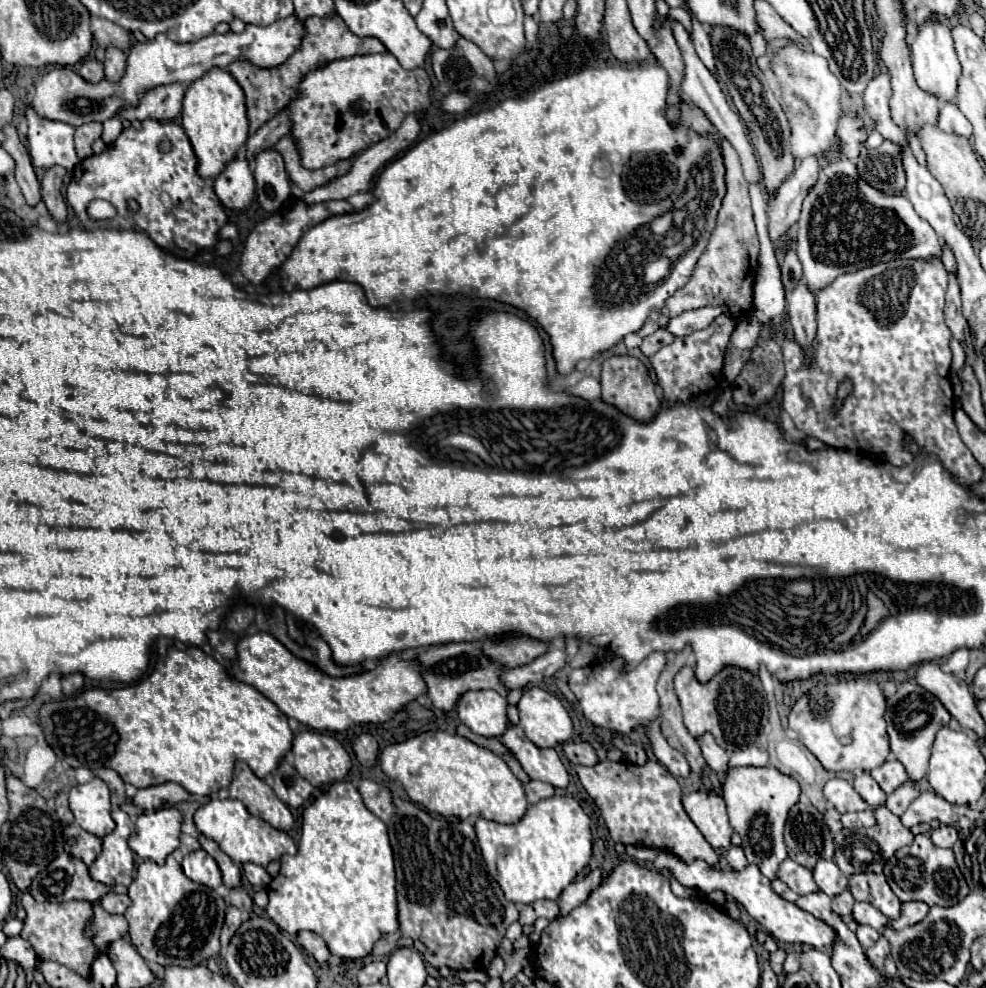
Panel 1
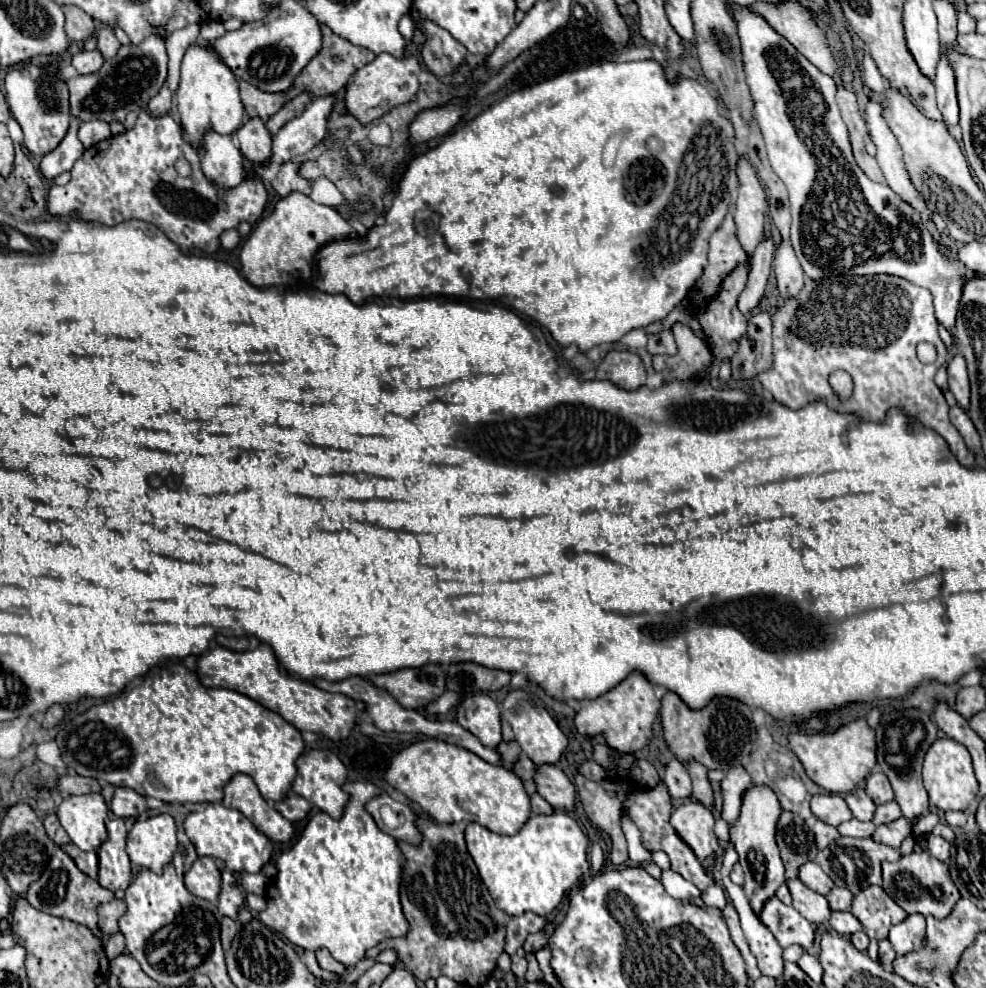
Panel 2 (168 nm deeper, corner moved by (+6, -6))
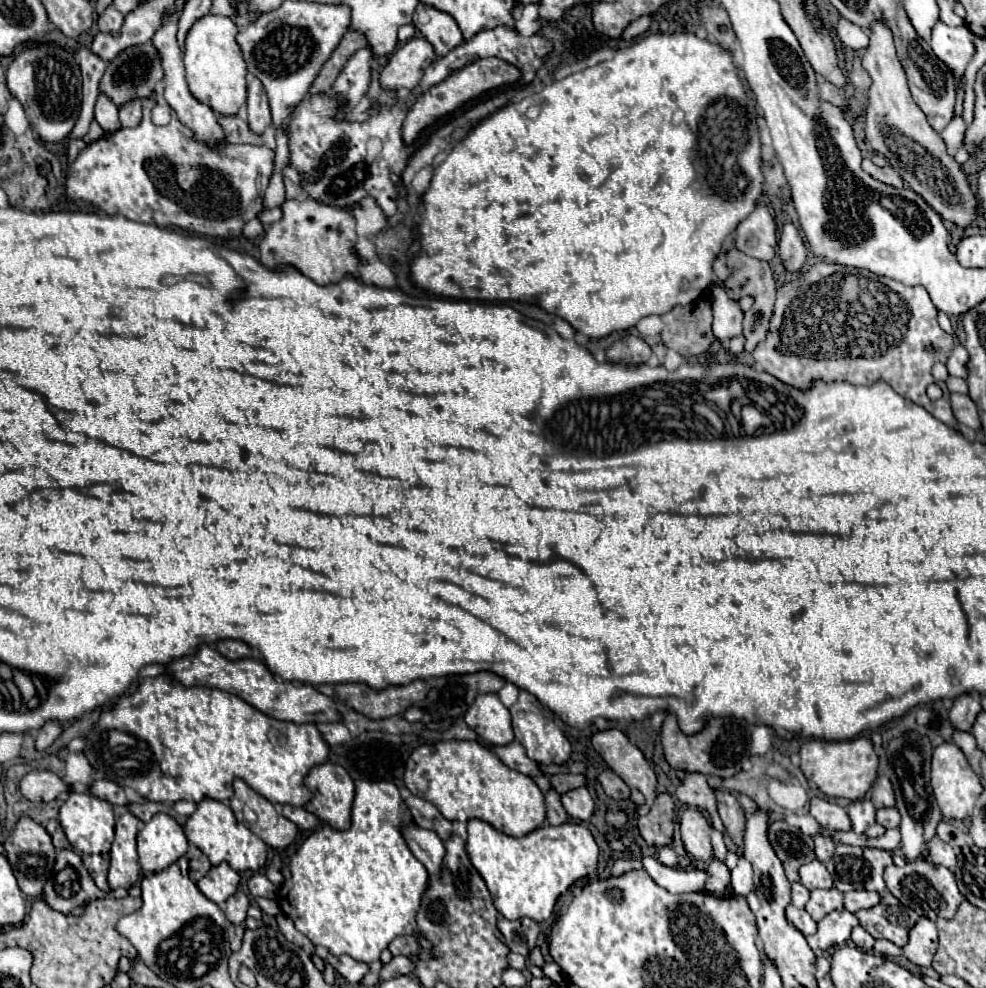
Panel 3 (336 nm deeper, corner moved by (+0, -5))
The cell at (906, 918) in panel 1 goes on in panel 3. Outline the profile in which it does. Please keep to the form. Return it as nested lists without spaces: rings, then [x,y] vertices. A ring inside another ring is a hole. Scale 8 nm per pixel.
[[[920,918],[918,924],[910,930],[908,944],[904,946],[904,956],[912,964],[916,964],[920,968],[926,968],[926,966],[930,966],[936,948],[938,948],[936,924],[928,918]]]

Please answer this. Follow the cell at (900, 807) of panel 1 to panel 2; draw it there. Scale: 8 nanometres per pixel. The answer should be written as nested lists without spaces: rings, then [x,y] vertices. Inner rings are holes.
[[[896,801],[882,803],[882,805],[878,805],[878,807],[876,807],[876,813],[874,813],[872,823],[874,823],[874,825],[892,823],[892,821],[896,821],[900,815],[902,815],[902,811],[900,811],[900,805],[898,805]]]

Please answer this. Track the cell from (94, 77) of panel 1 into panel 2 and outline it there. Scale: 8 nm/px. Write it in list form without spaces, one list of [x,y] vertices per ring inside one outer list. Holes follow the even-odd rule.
[[[80,51],[72,57],[72,65],[80,75],[90,75],[102,67],[102,55],[98,51]]]

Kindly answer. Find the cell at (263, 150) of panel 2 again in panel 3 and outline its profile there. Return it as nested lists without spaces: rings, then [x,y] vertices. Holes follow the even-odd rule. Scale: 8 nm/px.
[[[250,78],[248,82],[248,124],[256,134],[262,134],[270,122],[270,106],[268,106],[268,98],[266,98],[266,90],[262,86],[262,82],[258,78]]]

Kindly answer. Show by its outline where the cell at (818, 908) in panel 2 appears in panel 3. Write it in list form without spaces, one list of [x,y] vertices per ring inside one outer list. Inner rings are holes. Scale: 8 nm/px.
[[[830,888],[830,890],[812,890],[810,892],[810,902],[806,904],[806,912],[814,920],[822,920],[832,910],[844,910],[842,896],[844,894],[840,890],[836,890],[836,888]]]

